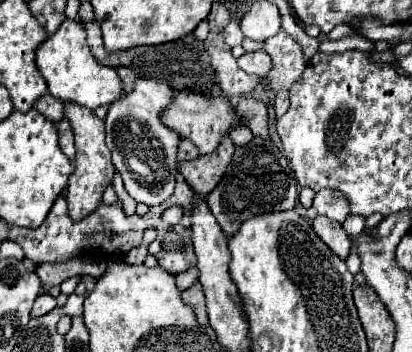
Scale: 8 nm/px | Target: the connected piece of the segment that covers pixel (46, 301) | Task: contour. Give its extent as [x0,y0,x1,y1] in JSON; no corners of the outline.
[32,294,56,318]

